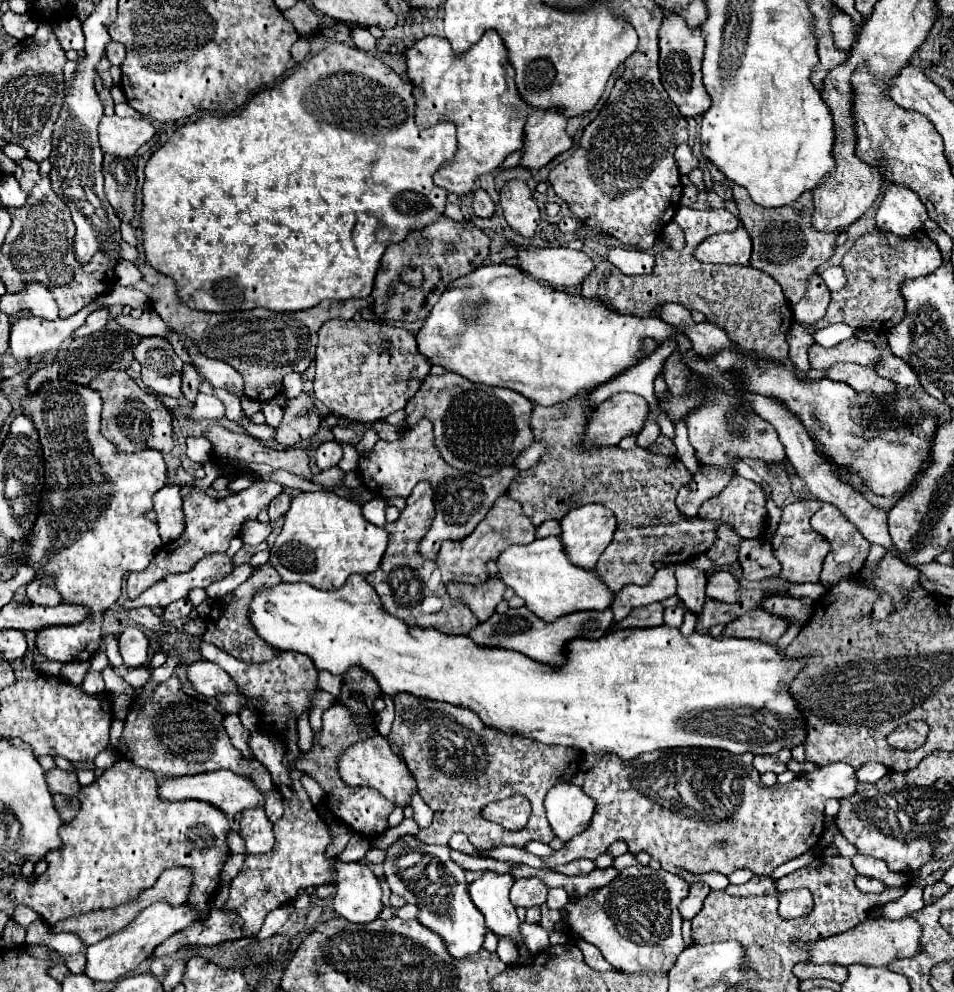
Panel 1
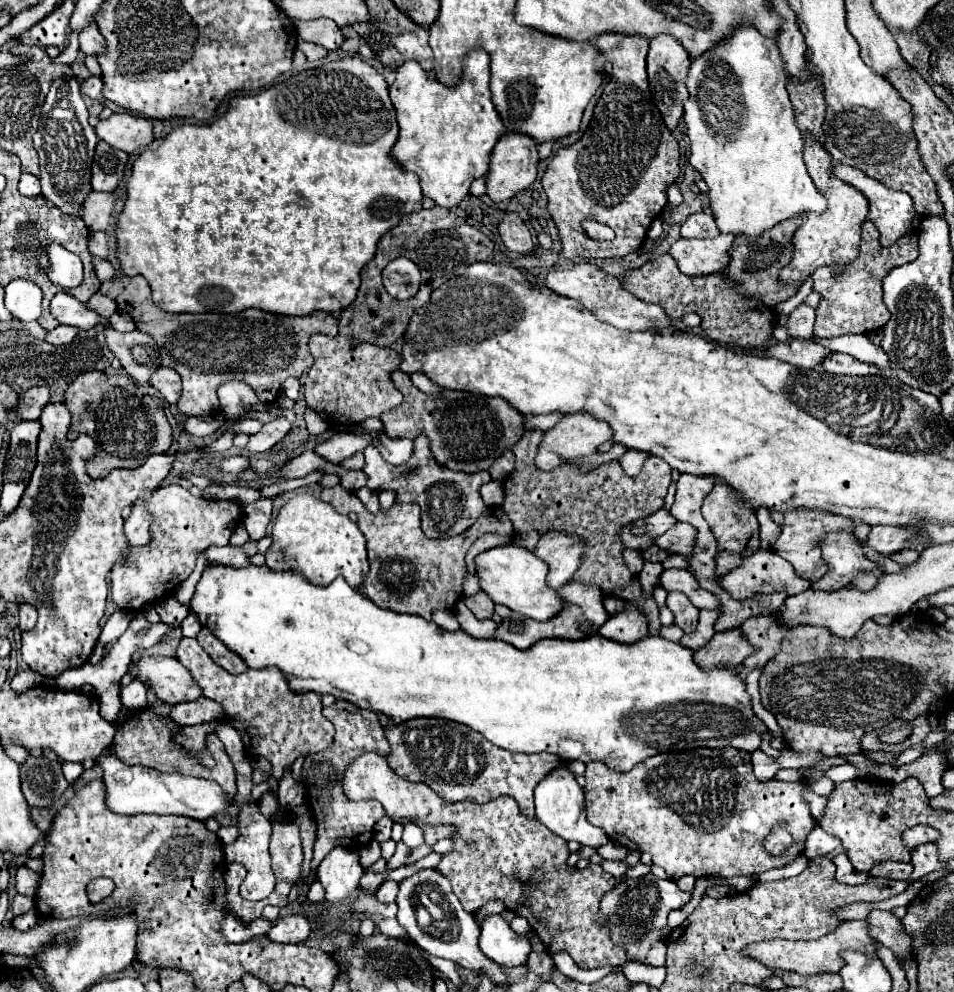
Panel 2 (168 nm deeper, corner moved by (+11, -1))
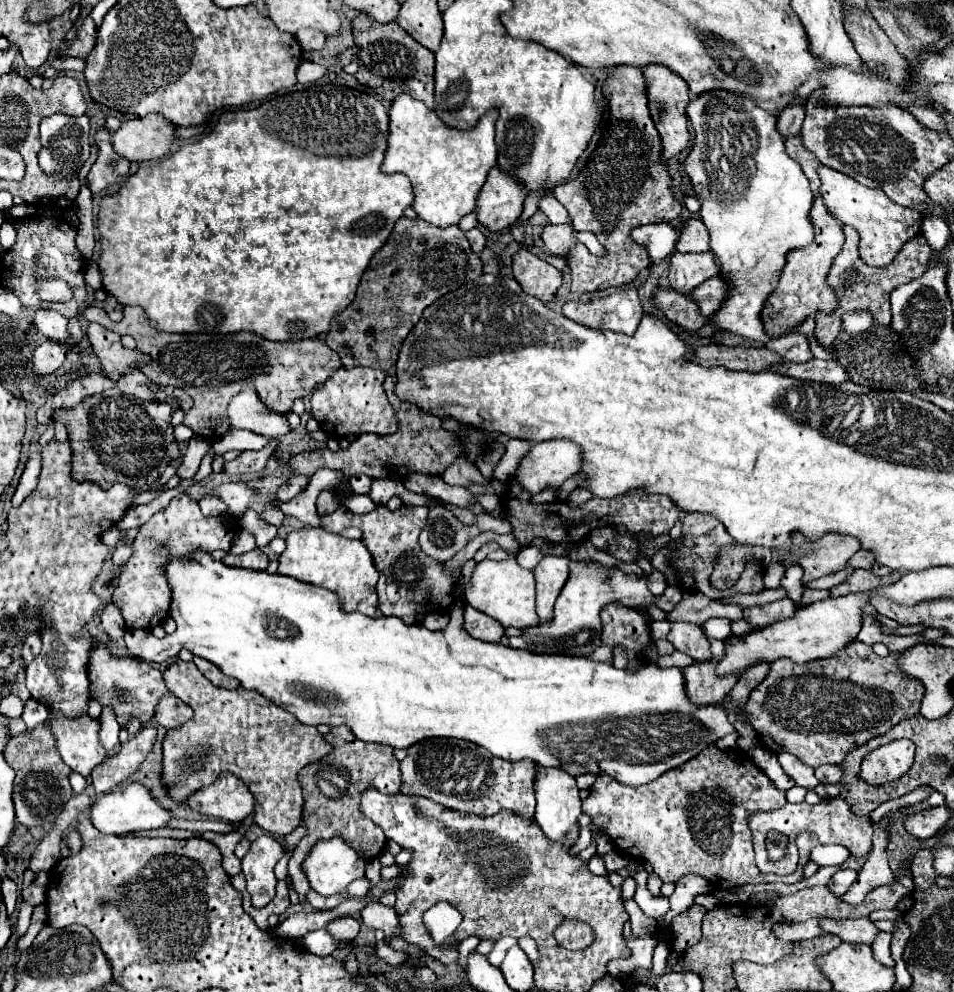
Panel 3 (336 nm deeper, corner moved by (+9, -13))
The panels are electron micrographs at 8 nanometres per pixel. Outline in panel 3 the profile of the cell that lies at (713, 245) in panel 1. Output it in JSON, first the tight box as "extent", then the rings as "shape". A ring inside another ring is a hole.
{"extent":[670,253,718,295],"shape":[[[672,253],[670,257],[670,287],[676,293],[688,295],[694,287],[718,273],[712,253]]]}

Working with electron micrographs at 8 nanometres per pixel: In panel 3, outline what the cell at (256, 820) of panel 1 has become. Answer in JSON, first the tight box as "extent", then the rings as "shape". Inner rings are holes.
{"extent":[242,835,282,907],"shape":[[[260,835],[242,859],[242,873],[246,877],[252,903],[256,907],[264,907],[274,899],[278,883],[274,867],[282,855],[282,845],[272,835]]]}

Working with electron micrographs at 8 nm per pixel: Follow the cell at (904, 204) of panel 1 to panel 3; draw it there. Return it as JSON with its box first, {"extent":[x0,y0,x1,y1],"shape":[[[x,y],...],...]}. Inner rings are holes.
{"extent":[818,167,922,267],"shape":[[[818,167],[820,175],[820,195],[824,199],[824,205],[832,217],[836,217],[840,223],[852,225],[860,235],[860,257],[864,263],[872,267],[884,267],[890,265],[894,255],[902,249],[902,245],[920,233],[922,225],[922,213],[910,207],[902,207],[886,197],[882,189],[860,185],[850,175],[844,175],[836,169]]]}

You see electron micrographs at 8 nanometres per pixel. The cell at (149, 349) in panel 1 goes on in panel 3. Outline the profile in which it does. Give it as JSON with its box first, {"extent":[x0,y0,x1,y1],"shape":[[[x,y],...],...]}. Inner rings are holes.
{"extent":[86,323,150,373],"shape":[[[90,323],[86,329],[86,335],[90,339],[90,345],[92,345],[96,357],[100,359],[104,373],[112,373],[112,371],[126,373],[130,369],[136,369],[138,363],[150,361],[148,357],[140,355],[140,351],[136,351],[136,349],[134,351],[124,349],[120,343],[120,335],[104,329],[102,325]]]}

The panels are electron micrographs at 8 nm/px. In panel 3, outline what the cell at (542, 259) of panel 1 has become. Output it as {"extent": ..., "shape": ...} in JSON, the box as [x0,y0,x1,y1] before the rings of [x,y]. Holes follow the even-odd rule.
{"extent":[564,289,642,335],"shape":[[[622,289],[604,299],[590,303],[568,301],[564,303],[564,315],[584,327],[600,331],[618,331],[632,335],[642,317],[642,305],[636,289]]]}

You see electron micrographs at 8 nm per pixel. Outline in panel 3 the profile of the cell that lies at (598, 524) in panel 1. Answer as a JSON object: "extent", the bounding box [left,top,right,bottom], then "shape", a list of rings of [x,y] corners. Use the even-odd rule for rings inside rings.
{"extent":[534,555,570,623],"shape":[[[546,555],[534,569],[536,577],[536,613],[542,623],[550,623],[554,613],[554,601],[560,595],[570,569],[568,569],[568,557],[552,557]]]}

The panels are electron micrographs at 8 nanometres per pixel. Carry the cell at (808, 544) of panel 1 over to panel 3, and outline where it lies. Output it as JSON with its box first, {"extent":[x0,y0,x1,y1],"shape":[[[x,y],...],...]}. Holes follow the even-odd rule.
{"extent":[792,533,860,583],"shape":[[[794,533],[792,541],[798,547],[796,553],[800,555],[798,565],[804,569],[804,583],[844,569],[848,559],[860,549],[860,541],[848,535],[824,535],[820,541],[808,543],[800,533]]]}

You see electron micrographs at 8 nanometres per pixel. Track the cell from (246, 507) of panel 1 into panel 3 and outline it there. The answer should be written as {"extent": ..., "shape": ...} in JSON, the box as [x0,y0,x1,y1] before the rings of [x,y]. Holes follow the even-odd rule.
{"extent":[112,493,238,631],"shape":[[[186,493],[176,495],[166,509],[158,511],[152,515],[150,521],[146,521],[136,539],[134,539],[134,553],[128,559],[128,563],[122,567],[120,573],[120,583],[112,593],[112,603],[116,603],[122,611],[122,617],[126,621],[126,627],[132,629],[144,629],[150,631],[156,625],[160,625],[168,617],[170,609],[170,589],[164,579],[162,567],[168,563],[170,557],[188,557],[190,551],[194,549],[204,549],[204,551],[216,551],[224,549],[230,551],[232,541],[236,539],[238,525],[236,519],[230,515],[224,517],[204,517],[198,501],[188,497]]]}

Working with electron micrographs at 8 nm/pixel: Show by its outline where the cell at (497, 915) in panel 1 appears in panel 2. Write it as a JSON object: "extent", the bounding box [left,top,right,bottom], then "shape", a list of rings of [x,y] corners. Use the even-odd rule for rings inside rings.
{"extent":[480,915,532,965],"shape":[[[486,915],[480,929],[480,949],[498,965],[522,965],[532,953],[530,939],[516,935],[502,915]]]}

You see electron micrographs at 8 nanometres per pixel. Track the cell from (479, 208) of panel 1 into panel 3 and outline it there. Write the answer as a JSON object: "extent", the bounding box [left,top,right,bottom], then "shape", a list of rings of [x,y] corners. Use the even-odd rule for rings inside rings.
{"extent":[466,227,486,257],"shape":[[[474,227],[474,229],[470,229],[470,231],[466,233],[466,239],[468,239],[470,247],[476,249],[476,255],[480,257],[480,255],[482,255],[482,249],[484,249],[484,245],[486,245],[486,239],[484,239],[482,231],[480,231],[478,227]]]}

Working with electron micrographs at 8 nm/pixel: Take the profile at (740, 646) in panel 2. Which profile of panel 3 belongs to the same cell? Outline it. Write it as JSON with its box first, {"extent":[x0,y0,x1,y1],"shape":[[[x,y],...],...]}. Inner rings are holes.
{"extent":[682,663,738,705],"shape":[[[692,663],[682,671],[686,683],[686,697],[694,705],[714,705],[724,699],[732,685],[738,681],[736,675],[716,679],[716,663]]]}

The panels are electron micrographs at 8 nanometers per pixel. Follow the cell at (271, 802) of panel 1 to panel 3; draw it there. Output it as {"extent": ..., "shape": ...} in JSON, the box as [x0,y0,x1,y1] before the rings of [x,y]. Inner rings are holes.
{"extent":[188,773,254,823],"shape":[[[222,773],[216,783],[188,797],[188,805],[210,819],[242,823],[254,811],[254,797],[240,779]]]}

